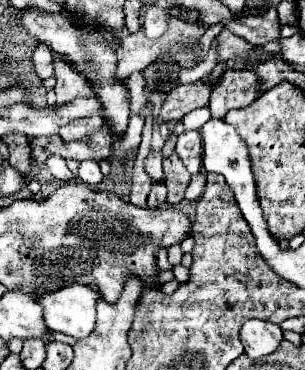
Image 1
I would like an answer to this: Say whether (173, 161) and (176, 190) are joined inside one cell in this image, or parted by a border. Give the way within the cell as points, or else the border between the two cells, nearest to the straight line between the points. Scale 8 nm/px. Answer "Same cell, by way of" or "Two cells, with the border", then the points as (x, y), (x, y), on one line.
Same cell, by way of (175, 176)

